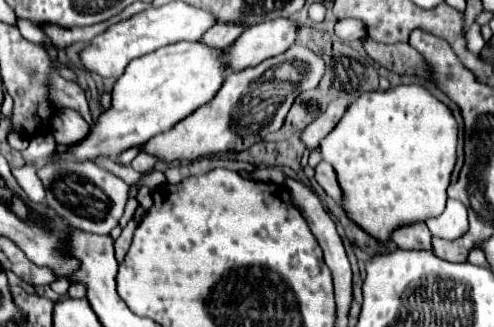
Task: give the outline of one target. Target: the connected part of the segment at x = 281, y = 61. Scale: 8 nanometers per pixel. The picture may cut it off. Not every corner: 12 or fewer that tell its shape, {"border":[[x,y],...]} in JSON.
{"border":[[303,44],[231,72],[141,150],[163,162],[243,152],[283,126],[325,62]]}

